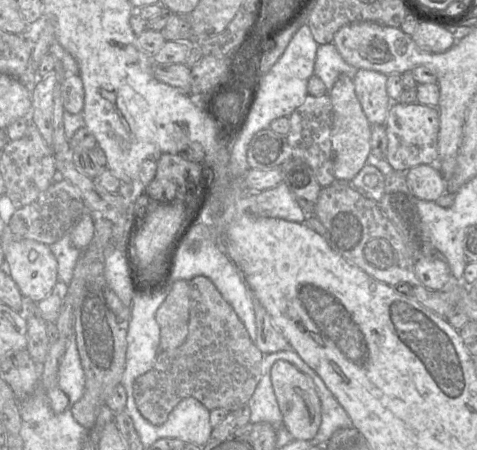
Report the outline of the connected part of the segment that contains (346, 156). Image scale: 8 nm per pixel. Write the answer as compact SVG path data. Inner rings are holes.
M341 74L329 92L333 108L331 142L334 152L334 177L338 181L351 181L367 163L371 154L372 125L363 112L356 96L354 81Z

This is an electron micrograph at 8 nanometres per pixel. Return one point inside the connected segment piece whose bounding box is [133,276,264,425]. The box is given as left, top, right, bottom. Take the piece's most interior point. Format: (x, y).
(218, 364)

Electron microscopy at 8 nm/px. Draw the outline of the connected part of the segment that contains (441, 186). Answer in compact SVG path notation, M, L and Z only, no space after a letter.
M420 164L406 171L406 182L415 198L435 201L446 192L446 181L436 164Z

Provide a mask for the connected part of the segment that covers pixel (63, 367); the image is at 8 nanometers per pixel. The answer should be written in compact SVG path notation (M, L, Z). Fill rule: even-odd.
M75 332L58 369L58 385L69 398L70 404L77 402L84 393L85 374L76 345Z

